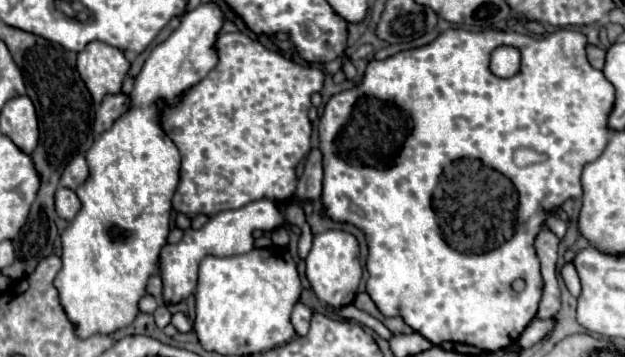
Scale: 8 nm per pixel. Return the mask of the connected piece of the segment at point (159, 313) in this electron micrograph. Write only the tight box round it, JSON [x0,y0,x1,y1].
[154,305,171,330]

